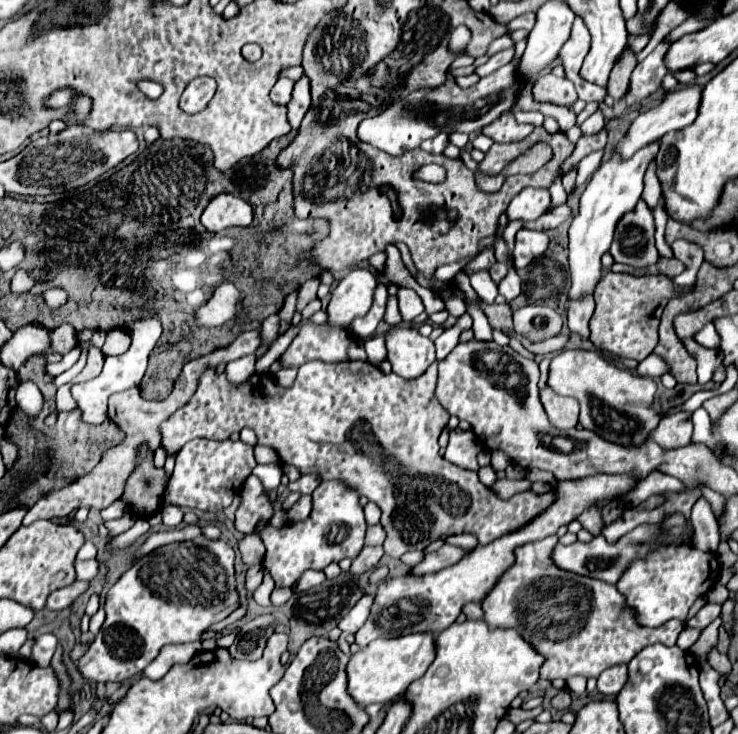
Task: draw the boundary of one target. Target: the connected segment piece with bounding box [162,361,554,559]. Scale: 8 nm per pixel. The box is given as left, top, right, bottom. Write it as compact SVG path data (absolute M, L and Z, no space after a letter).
M310 361L298 369L294 385L290 389L282 389L266 373L254 373L248 381L236 387L228 383L224 375L206 371L192 399L166 423L162 423L162 445L170 455L196 437L226 441L232 433L250 427L254 429L260 445L276 449L280 459L294 465L300 473L316 473L324 477L324 481L342 481L374 501L382 511L380 523L388 533L384 541L386 555L398 559L406 551L424 549L436 539L444 539L454 533L474 533L484 545L528 523L528 519L538 515L538 511L544 511L554 497L552 491L546 495L524 491L504 501L490 487L480 483L476 471L462 469L438 453L438 435L450 415L438 399L434 399L436 373L436 363L432 363L424 375L416 379L404 379L396 373L382 373L368 361Z

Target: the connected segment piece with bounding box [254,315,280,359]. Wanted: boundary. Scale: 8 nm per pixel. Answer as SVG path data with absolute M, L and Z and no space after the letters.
M270 315L266 317L260 327L258 327L258 333L260 333L260 339L262 339L262 344L256 349L256 359L260 359L276 339L278 339L278 333L280 331L280 317L278 315Z

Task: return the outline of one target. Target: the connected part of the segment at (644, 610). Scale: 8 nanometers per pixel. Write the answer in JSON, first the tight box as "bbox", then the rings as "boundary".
{"bbox":[616,547,720,627],"boundary":[[[662,547],[646,561],[634,561],[630,571],[622,575],[616,587],[626,595],[630,607],[638,611],[638,623],[648,627],[658,627],[666,621],[680,619],[686,621],[690,607],[698,597],[702,597],[716,581],[720,565],[714,553],[704,553],[696,547]]]}

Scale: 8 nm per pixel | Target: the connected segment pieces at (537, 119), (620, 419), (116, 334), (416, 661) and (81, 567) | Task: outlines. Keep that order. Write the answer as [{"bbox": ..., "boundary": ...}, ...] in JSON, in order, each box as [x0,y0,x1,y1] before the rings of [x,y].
[{"bbox":[514,112,544,125],"boundary":[[[521,112],[514,114],[514,118],[520,124],[542,125],[544,116],[540,112]]]},{"bbox":[548,351,660,445],"boundary":[[[560,351],[548,373],[548,387],[558,395],[568,395],[580,403],[580,423],[584,429],[590,429],[602,439],[622,445],[644,443],[650,431],[658,425],[660,415],[652,409],[656,383],[650,377],[634,375],[626,369],[610,365],[596,351]]]},{"bbox":[102,329,130,355],"boundary":[[[112,329],[106,335],[106,343],[102,347],[104,355],[120,355],[130,347],[130,335],[122,329]]]},{"bbox":[348,633,434,705],"boundary":[[[414,633],[396,639],[376,639],[368,647],[354,653],[348,661],[348,693],[358,705],[370,703],[386,703],[398,693],[406,691],[406,687],[422,677],[430,663],[434,661],[434,635]]]},{"bbox":[76,559,100,579],"boundary":[[[98,559],[78,561],[76,563],[76,571],[78,571],[76,579],[94,579],[98,575],[98,569],[100,569],[100,561]]]}]

